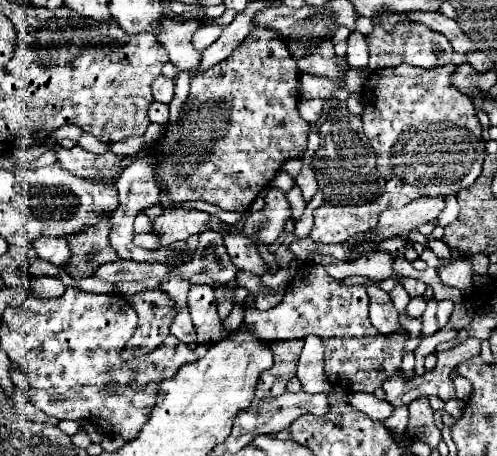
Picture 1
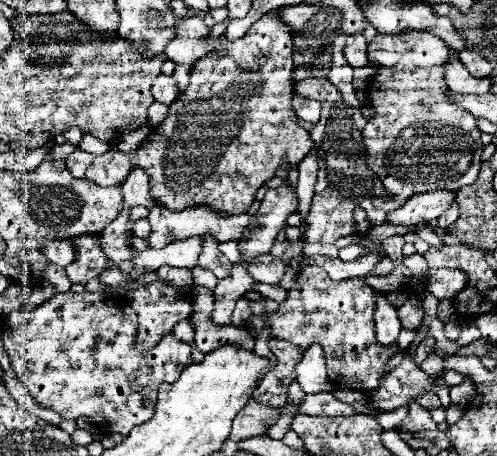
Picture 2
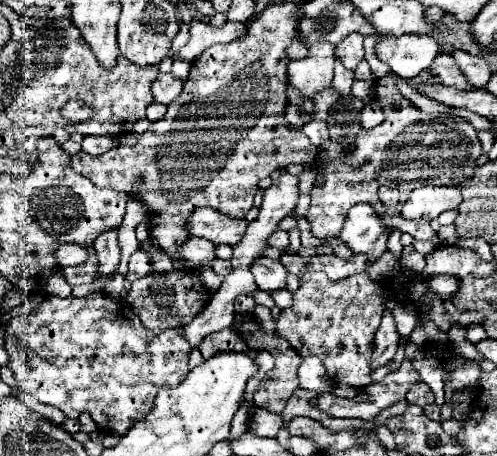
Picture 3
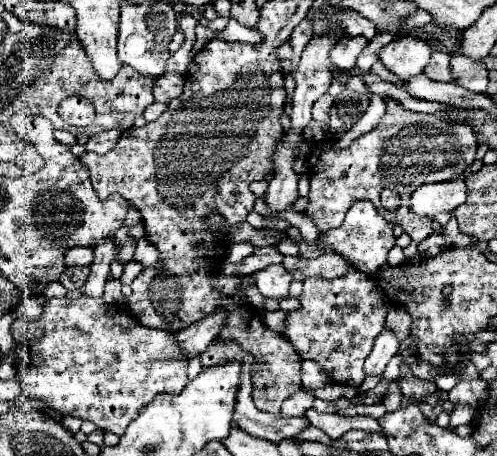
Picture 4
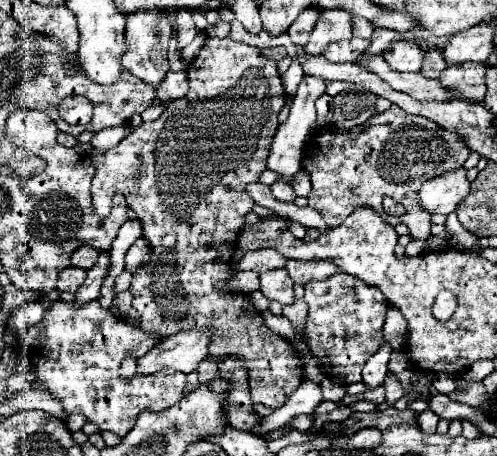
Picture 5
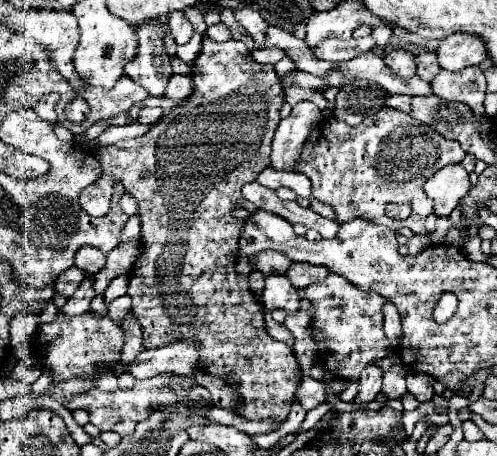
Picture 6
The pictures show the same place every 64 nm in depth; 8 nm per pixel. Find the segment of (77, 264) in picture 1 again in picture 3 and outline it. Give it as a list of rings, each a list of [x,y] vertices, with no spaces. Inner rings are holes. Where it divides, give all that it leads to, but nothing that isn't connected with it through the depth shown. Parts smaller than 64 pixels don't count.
[[[90,248],[88,250],[90,254],[88,254],[88,260],[84,262],[84,264],[80,264],[80,266],[74,266],[74,268],[64,268],[62,270],[62,274],[64,274],[64,278],[66,278],[66,282],[70,284],[70,286],[76,286],[76,284],[90,284],[92,282],[92,278],[96,276],[96,270],[98,270],[98,260],[96,260],[96,252],[94,252],[94,248]]]

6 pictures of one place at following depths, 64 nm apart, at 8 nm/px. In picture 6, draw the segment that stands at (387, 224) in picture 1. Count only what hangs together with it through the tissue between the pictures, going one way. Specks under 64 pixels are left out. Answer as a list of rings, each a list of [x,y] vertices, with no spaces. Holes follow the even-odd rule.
[[[461,164],[440,168],[440,172],[424,184],[424,192],[434,200],[434,212],[438,216],[448,216],[469,189],[469,174]]]

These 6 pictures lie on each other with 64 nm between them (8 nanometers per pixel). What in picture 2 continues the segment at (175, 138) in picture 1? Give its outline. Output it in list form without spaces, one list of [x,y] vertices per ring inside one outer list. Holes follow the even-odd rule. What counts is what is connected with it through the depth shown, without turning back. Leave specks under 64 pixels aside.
[[[278,10],[268,12],[252,24],[240,40],[228,44],[224,52],[208,52],[192,66],[188,88],[170,104],[166,120],[154,126],[148,138],[134,152],[124,154],[108,150],[106,154],[94,156],[76,148],[66,158],[68,170],[76,178],[86,178],[100,186],[120,186],[132,168],[144,168],[150,176],[152,196],[156,196],[156,202],[168,210],[186,210],[204,204],[228,214],[248,212],[256,190],[274,176],[276,168],[282,164],[300,164],[314,146],[310,134],[294,120],[292,50],[292,28],[280,18]]]

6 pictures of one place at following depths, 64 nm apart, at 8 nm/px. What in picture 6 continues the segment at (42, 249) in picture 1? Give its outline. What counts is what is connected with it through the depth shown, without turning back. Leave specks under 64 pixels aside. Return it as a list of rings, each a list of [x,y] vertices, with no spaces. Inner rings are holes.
[[[80,248],[80,252],[76,252],[74,264],[86,274],[96,274],[106,266],[106,256],[98,248]]]

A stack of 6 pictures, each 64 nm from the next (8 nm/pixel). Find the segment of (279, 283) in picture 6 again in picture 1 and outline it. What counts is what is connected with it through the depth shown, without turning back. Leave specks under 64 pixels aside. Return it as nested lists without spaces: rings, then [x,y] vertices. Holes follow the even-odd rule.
[[[226,234],[224,236],[224,246],[226,246],[226,252],[228,252],[230,260],[234,262],[234,266],[238,270],[246,270],[246,272],[252,272],[256,276],[262,276],[262,274],[268,272],[266,262],[262,260],[256,246],[246,236]]]

